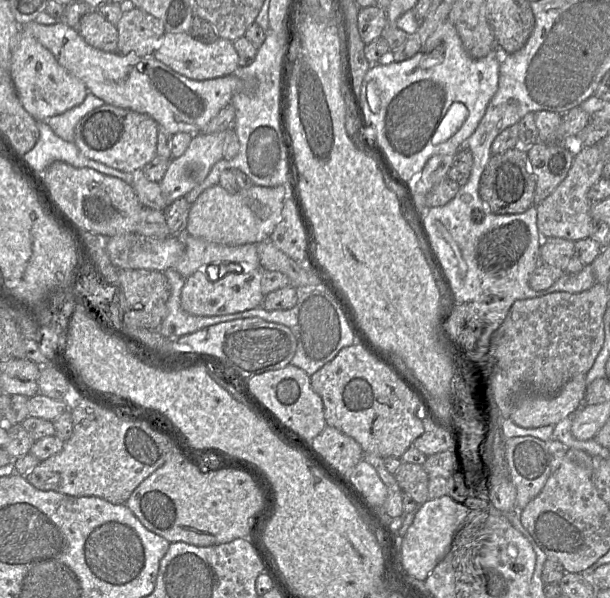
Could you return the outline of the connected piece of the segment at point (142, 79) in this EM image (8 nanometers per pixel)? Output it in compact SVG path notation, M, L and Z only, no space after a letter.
M31 21L20 26L23 31L29 31L38 42L54 55L62 67L80 79L86 85L88 91L102 99L105 104L147 114L171 135L179 132L199 134L210 120L231 102L235 94L254 92L257 87L255 81L243 81L233 74L204 81L191 80L156 60L152 55L139 57L135 53L109 53L96 49L85 42L77 29L61 21L53 25L43 25Z

